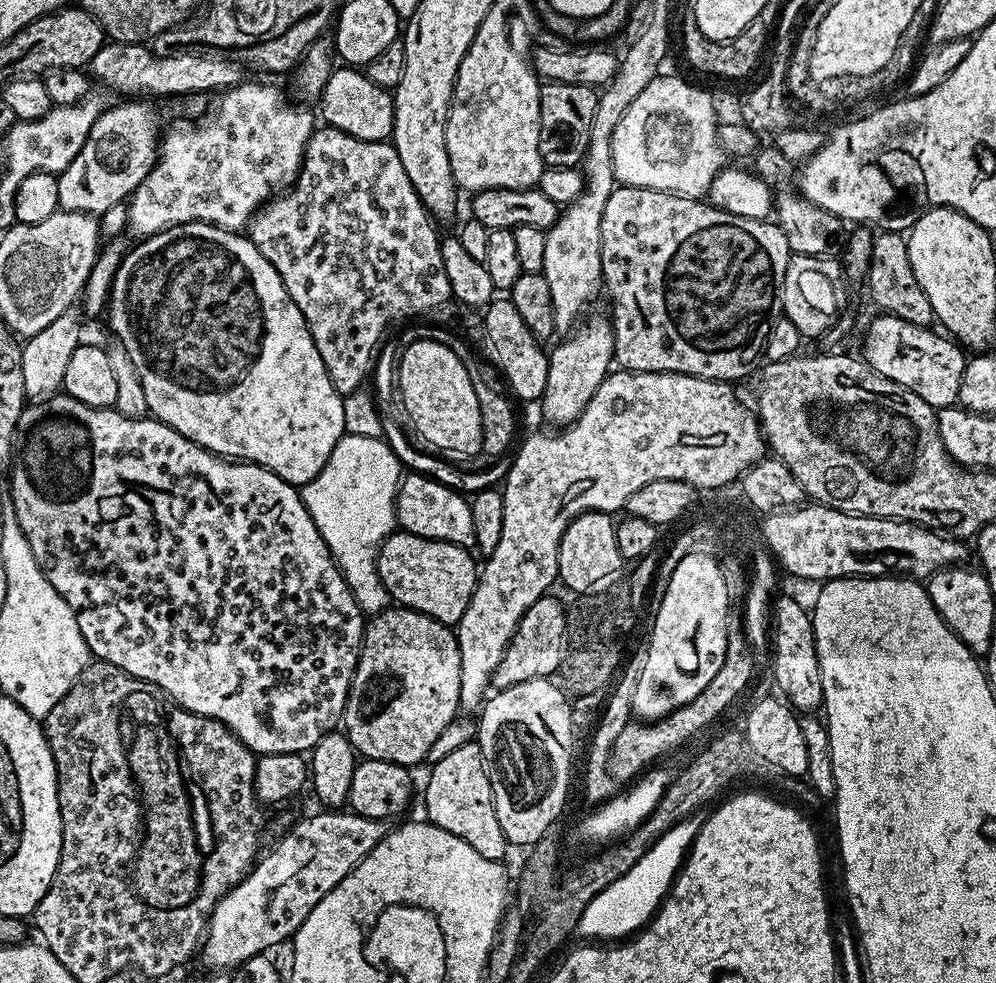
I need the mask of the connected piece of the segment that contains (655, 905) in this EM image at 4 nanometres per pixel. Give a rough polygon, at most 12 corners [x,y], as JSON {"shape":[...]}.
{"shape":[[706,816],[653,843],[583,911],[577,933],[620,940],[659,909]]}

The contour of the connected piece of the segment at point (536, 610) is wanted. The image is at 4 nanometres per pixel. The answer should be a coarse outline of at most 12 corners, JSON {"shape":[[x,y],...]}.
{"shape":[[566,604],[526,610],[498,662],[497,689],[559,673]]}

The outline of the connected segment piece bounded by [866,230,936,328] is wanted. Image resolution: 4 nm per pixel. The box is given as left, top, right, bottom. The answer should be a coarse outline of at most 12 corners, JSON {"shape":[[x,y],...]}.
{"shape":[[881,231],[866,277],[881,313],[916,328],[936,320],[908,241]]}

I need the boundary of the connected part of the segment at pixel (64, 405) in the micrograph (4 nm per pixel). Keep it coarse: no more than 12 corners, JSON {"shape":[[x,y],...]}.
{"shape":[[22,410],[18,526],[95,659],[253,754],[366,616],[293,485]]}

